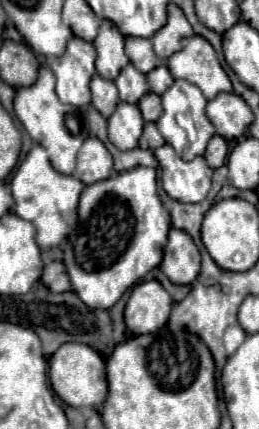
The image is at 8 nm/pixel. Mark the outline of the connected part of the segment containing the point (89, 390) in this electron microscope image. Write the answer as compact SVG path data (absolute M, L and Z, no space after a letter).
M65 343L59 347L49 359L49 381L53 391L71 407L101 407L107 397L107 375L105 375L105 359L83 343Z

